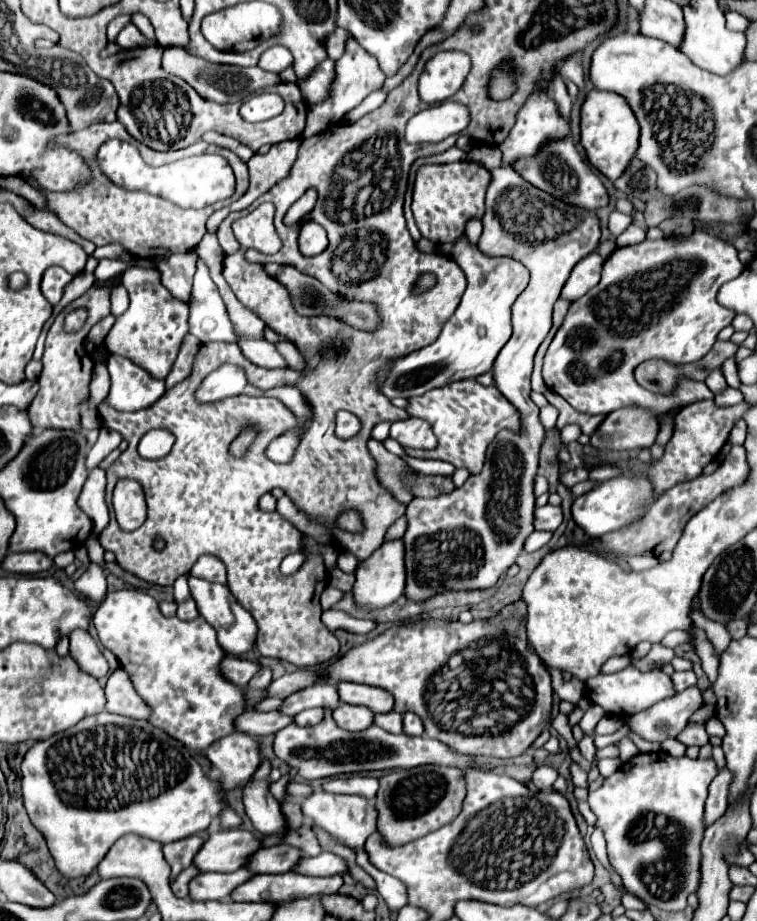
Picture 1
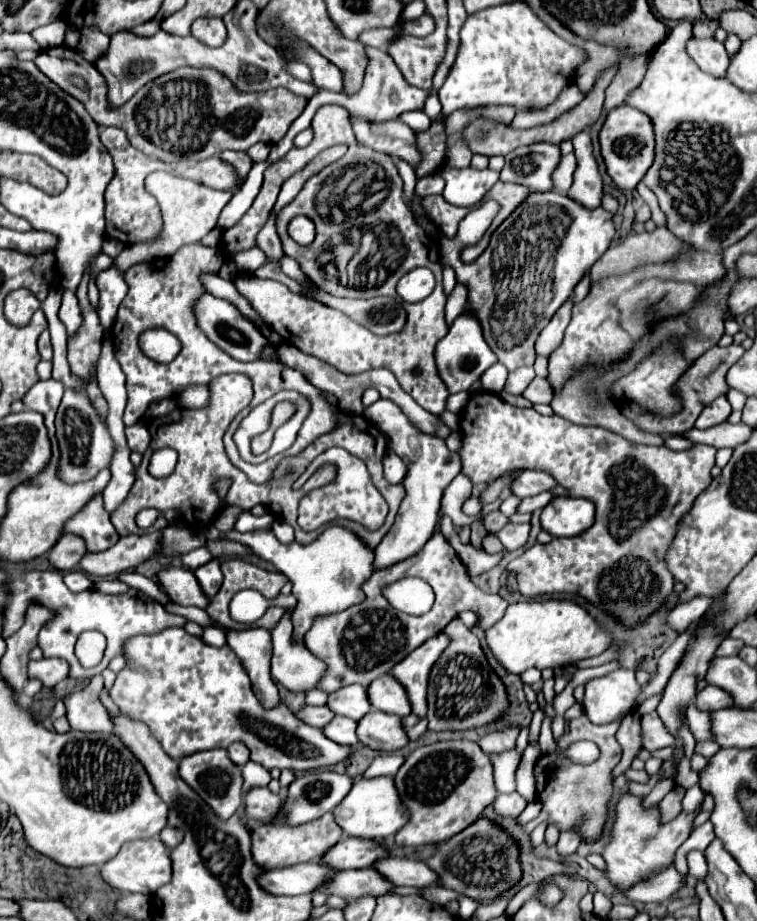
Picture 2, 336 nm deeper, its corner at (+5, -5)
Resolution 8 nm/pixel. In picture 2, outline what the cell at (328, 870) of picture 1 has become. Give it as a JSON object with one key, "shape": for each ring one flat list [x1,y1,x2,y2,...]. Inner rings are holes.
{"shape":[[384,857,378,859,372,869,376,869,388,883,394,885,410,885,410,887,426,887,436,883,436,873,430,871,422,861,400,859,400,857]]}

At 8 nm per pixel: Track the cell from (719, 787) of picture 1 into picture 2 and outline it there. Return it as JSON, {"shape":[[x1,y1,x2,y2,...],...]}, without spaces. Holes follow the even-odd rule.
{"shape":[[670,865,660,875,648,879,648,883,638,883,638,887,632,887,632,891,626,891,624,895,630,901,638,903,662,903,666,899,672,899,684,887,686,887,686,875,678,873,676,867]]}

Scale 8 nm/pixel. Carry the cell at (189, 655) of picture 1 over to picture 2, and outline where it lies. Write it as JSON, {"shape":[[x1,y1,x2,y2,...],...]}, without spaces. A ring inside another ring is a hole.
{"shape":[[168,627,154,635,134,635,124,643,126,667,118,673,110,697,120,707,120,711,132,719,142,721,152,737,162,745,162,749,176,761,186,755,208,751,216,747,228,747,234,741,246,743,250,749,250,759,254,763,272,769,290,769,290,771,310,771,318,767,330,767,352,757,354,749,348,745,338,745,328,741,324,733,316,727,300,723,286,705,278,705,272,711,264,711,254,697,248,671,242,661,230,647,210,647,200,637,194,637,184,631,184,627]]}

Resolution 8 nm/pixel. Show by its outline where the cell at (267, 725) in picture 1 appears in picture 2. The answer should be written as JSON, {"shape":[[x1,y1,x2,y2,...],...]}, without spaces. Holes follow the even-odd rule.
{"shape":[[302,707,300,711,294,711,294,717,298,717,302,723,310,727,324,727,334,715,328,711,328,707]]}

